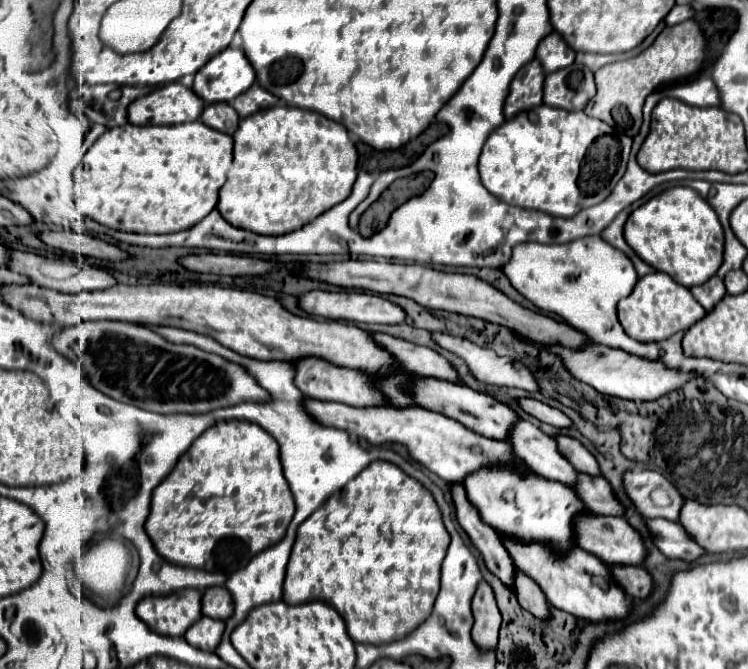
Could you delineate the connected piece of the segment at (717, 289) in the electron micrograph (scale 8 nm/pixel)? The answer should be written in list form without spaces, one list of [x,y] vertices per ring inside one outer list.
[[[714,276],[706,284],[690,288],[690,292],[706,308],[706,312],[710,312],[726,296],[726,286],[724,286],[724,282],[718,276]]]

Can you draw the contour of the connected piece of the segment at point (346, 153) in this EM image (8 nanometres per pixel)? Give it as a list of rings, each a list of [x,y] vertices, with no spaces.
[[[274,106],[240,120],[233,141],[232,168],[226,184],[220,188],[218,210],[236,228],[264,236],[288,234],[346,200],[356,182],[358,152],[350,142],[348,132],[342,124],[324,118],[322,114],[292,106]]]

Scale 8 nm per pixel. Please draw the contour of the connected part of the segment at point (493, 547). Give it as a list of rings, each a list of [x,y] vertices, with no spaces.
[[[462,484],[450,486],[452,488],[452,500],[456,506],[456,518],[458,524],[464,528],[464,532],[470,536],[472,544],[480,550],[484,556],[484,562],[492,574],[496,574],[506,586],[514,588],[514,562],[506,548],[502,546],[502,540],[496,536],[496,530],[480,518],[478,510],[468,502],[466,490]]]

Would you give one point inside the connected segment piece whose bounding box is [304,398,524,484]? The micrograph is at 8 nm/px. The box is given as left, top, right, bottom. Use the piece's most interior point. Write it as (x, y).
(438, 442)

